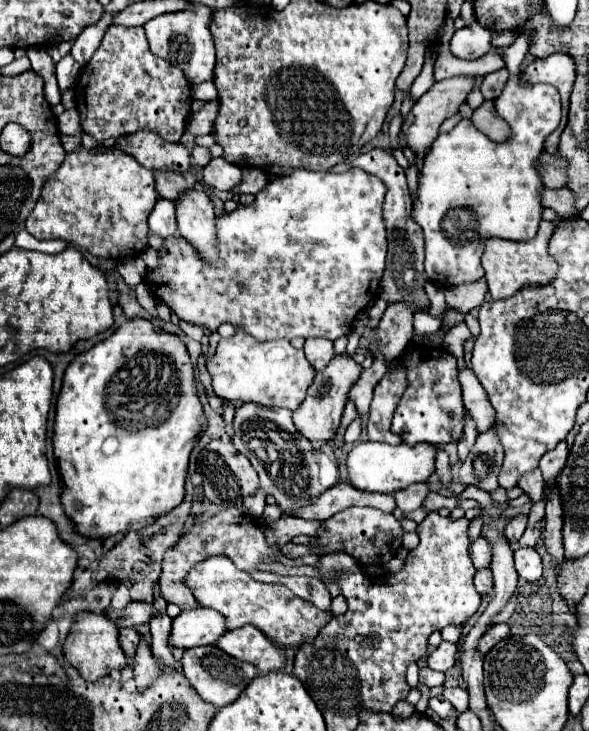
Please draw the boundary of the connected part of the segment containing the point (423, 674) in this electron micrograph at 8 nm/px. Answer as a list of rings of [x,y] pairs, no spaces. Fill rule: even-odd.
[[[428,666],[420,668],[420,682],[426,684],[428,688],[432,686],[442,686],[444,684],[444,674],[442,672],[432,672]]]

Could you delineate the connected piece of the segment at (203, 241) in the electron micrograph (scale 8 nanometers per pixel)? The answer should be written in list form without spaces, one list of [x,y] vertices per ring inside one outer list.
[[[188,190],[176,198],[178,232],[194,242],[200,256],[208,262],[216,262],[216,214],[214,204],[206,192]]]

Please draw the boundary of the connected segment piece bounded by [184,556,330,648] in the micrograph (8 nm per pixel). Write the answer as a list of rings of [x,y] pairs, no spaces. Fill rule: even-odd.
[[[220,556],[198,562],[198,566],[194,566],[184,578],[184,584],[194,592],[200,606],[220,612],[226,618],[226,626],[230,630],[252,624],[280,648],[296,648],[304,642],[312,642],[330,618],[330,612],[322,612],[314,604],[294,596],[286,586],[256,582],[248,576],[248,572],[238,570],[232,566],[232,562],[228,562],[228,558]]]

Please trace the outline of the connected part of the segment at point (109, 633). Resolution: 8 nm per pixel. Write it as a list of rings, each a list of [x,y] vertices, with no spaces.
[[[78,612],[74,616],[72,628],[68,638],[62,644],[62,652],[68,664],[72,664],[80,676],[88,682],[96,682],[98,678],[110,674],[110,670],[122,670],[128,662],[124,652],[118,646],[118,628],[114,622],[106,618],[106,614],[94,614],[94,612]]]

